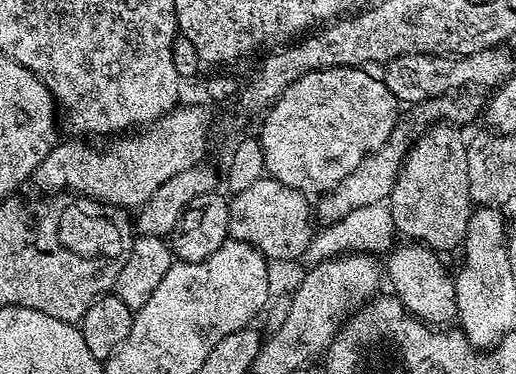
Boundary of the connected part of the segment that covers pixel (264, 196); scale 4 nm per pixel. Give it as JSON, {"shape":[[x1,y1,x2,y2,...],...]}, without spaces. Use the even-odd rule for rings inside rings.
{"shape":[[264,176,230,195,228,235,234,241,247,242,255,246,268,260,289,261,304,257,307,246,313,235,313,206,309,203,308,195,297,188,289,188,276,178]]}

